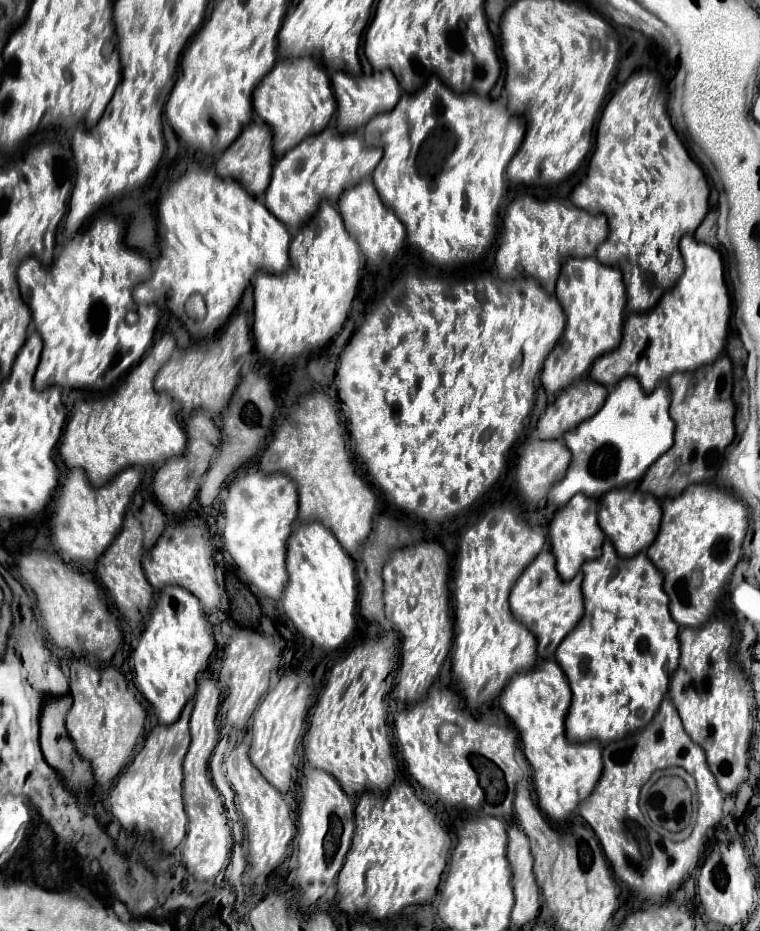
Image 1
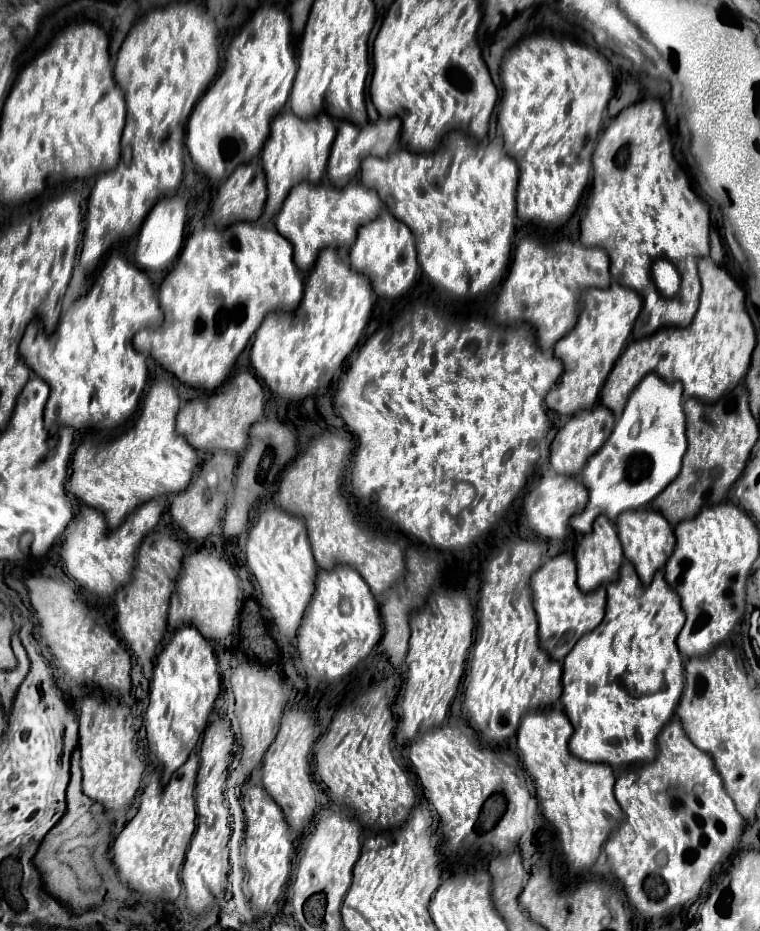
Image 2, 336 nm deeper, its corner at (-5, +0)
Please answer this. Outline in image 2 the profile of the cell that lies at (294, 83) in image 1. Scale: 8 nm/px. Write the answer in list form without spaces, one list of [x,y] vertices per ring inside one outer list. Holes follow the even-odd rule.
[[[286,109],[278,113],[278,117],[274,117],[274,125],[270,125],[270,141],[266,141],[266,145],[262,147],[262,167],[268,183],[268,201],[266,201],[268,215],[276,215],[280,211],[282,201],[286,199],[292,185],[296,185],[298,181],[308,183],[320,181],[326,169],[334,137],[336,125],[332,123],[330,117],[326,117],[326,113],[320,113],[318,117],[298,119],[294,117],[294,113]]]

